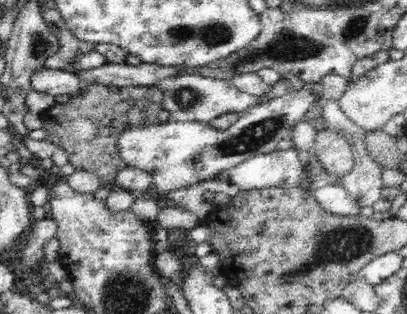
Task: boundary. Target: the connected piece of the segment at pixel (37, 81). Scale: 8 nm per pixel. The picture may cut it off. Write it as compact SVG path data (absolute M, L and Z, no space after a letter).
M45 66L34 71L30 85L34 91L54 98L59 95L79 95L83 87L81 79L75 73Z

